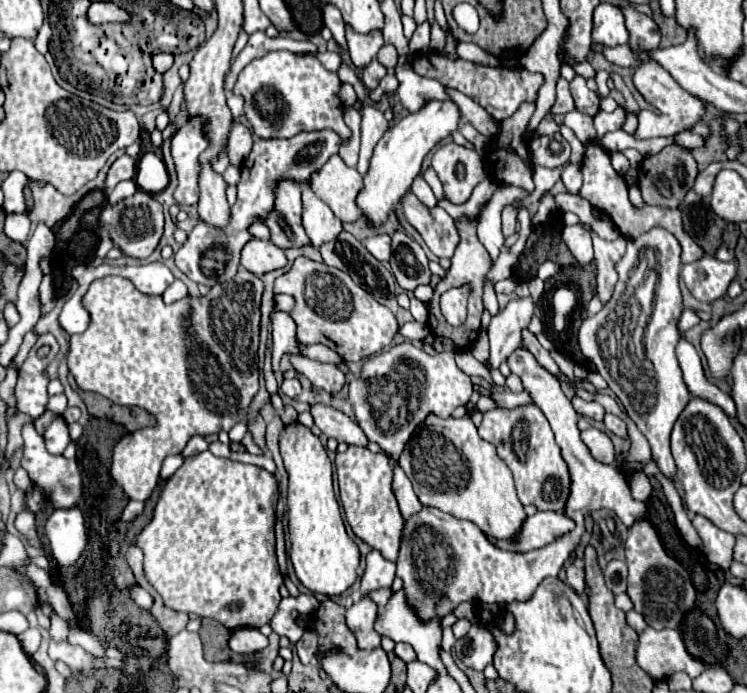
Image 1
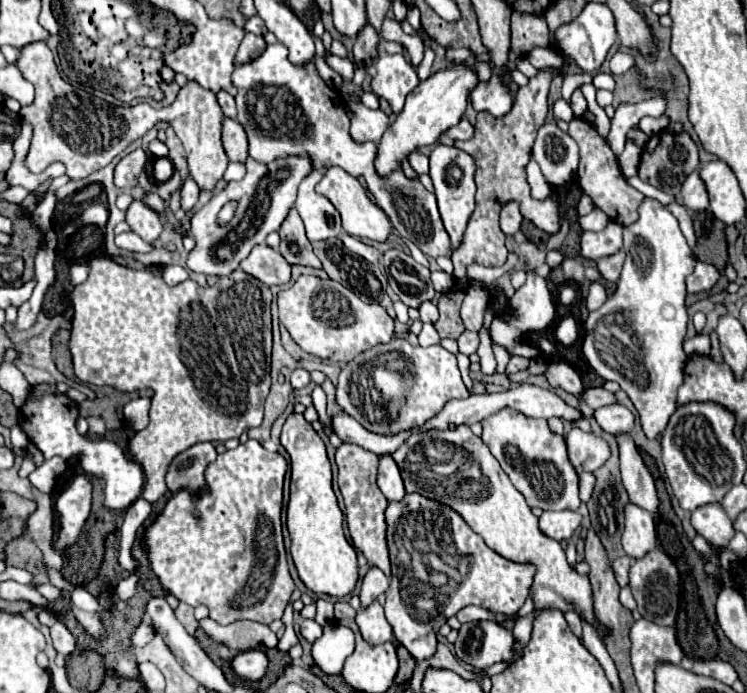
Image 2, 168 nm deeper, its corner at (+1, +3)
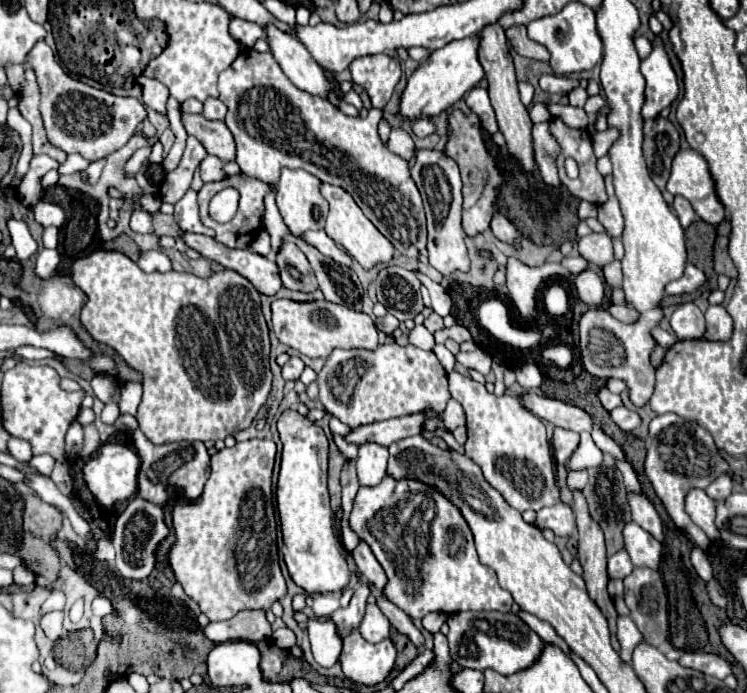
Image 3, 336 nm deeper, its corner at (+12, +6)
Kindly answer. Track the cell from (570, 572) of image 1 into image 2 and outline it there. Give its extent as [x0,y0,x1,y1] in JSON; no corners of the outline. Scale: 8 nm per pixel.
[565,611,581,639]

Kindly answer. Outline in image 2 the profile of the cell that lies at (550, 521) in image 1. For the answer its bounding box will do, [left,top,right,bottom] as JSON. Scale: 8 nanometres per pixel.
[539,511,581,541]

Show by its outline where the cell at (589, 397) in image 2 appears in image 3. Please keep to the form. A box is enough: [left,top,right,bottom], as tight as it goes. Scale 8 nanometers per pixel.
[598,388,622,410]

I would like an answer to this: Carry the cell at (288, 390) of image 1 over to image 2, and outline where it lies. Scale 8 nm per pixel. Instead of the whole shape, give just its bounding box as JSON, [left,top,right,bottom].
[291,369,311,389]

